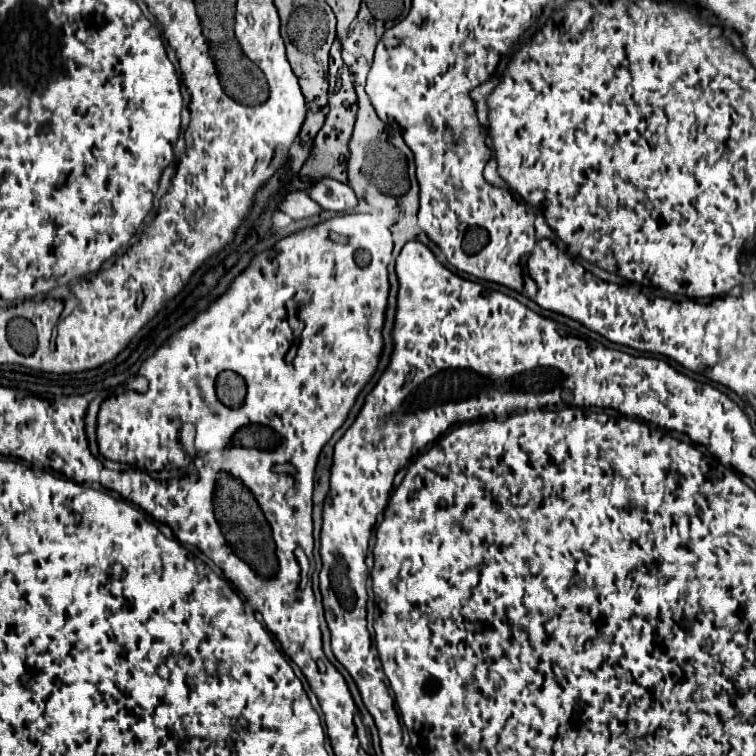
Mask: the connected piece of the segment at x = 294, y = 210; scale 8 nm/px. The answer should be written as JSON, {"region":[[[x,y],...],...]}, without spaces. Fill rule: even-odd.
{"region":[[[294,190],[282,198],[282,202],[278,204],[278,210],[282,210],[284,214],[288,214],[294,220],[300,220],[300,218],[318,214],[322,208],[318,208],[318,204],[314,204],[314,200],[310,200],[306,192]]]}

